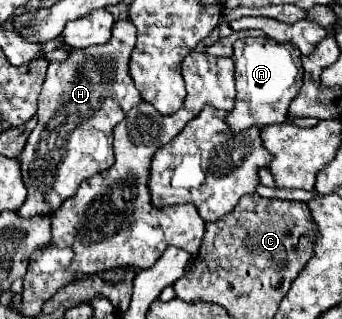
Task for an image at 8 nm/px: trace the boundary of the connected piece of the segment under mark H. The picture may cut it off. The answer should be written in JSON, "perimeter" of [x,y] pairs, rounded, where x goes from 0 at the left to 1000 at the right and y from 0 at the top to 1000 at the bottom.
{"perimeter":[[[351,63],[333,75],[322,132],[263,144],[263,157],[211,157],[193,194],[146,194],[111,301],[111,389],[58,483],[64,571],[82,596],[76,633],[53,652],[58,683],[88,690],[170,658],[193,621],[222,608],[240,564],[333,514],[327,401],[380,339],[421,320],[374,232],[392,132],[392,75]]]}

